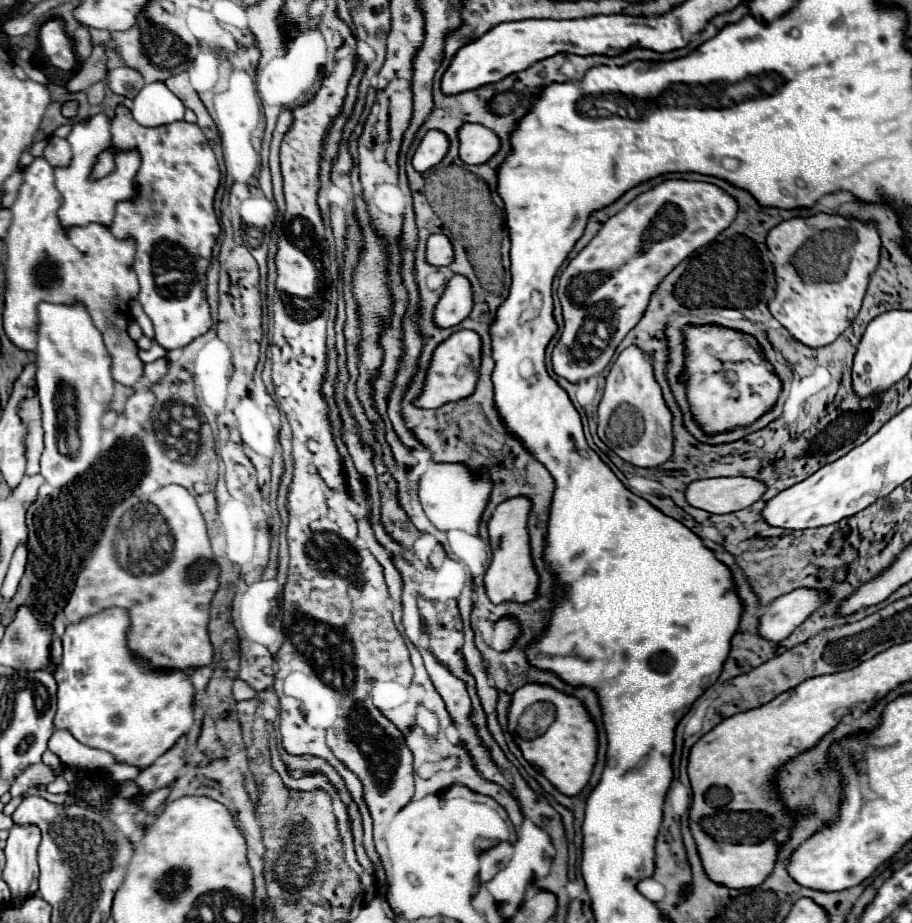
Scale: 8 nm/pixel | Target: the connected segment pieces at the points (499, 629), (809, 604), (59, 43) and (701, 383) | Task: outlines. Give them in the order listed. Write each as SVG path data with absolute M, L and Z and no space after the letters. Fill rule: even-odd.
M501 618L495 624L495 636L493 636L493 648L495 650L507 650L507 646L513 646L513 640L519 636L519 624L515 618Z
M793 590L771 602L759 618L759 636L765 640L785 640L805 618L825 602L827 594L819 590Z
M53 18L41 26L39 42L41 42L41 50L51 60L53 66L71 70L79 64L73 42L67 38L63 22L59 18Z
M719 324L685 326L683 346L685 366L681 380L687 388L691 416L705 434L713 436L719 432L749 426L775 408L777 398L783 390L783 382L773 372L761 352L759 342L751 334L743 334L739 330L725 328ZM741 350L747 350L745 358L739 356ZM727 370L733 370L737 374L735 384L725 382Z

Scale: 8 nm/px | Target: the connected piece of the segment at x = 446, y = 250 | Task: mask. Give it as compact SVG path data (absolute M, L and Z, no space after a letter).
M431 234L425 246L425 262L431 266L447 266L453 260L453 246L445 234Z

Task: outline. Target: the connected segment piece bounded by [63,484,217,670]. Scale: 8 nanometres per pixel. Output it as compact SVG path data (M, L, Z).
M177 484L149 494L147 502L151 502L159 510L159 514L163 514L171 530L171 562L155 574L135 576L117 564L111 544L97 546L95 554L83 562L73 594L63 612L69 622L79 622L85 616L101 612L103 608L121 606L129 610L131 618L129 648L149 660L151 666L179 670L209 666L213 660L213 646L207 636L207 622L211 598L217 590L217 578L211 578L211 574L209 578L201 578L199 582L189 582L187 578L187 572L195 562L213 560L205 520L197 508L195 496Z

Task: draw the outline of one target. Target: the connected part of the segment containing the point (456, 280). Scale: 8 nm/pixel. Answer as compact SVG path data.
M457 274L447 282L445 292L441 294L441 298L435 304L433 324L439 328L457 326L469 316L471 306L473 306L471 284L467 278Z

